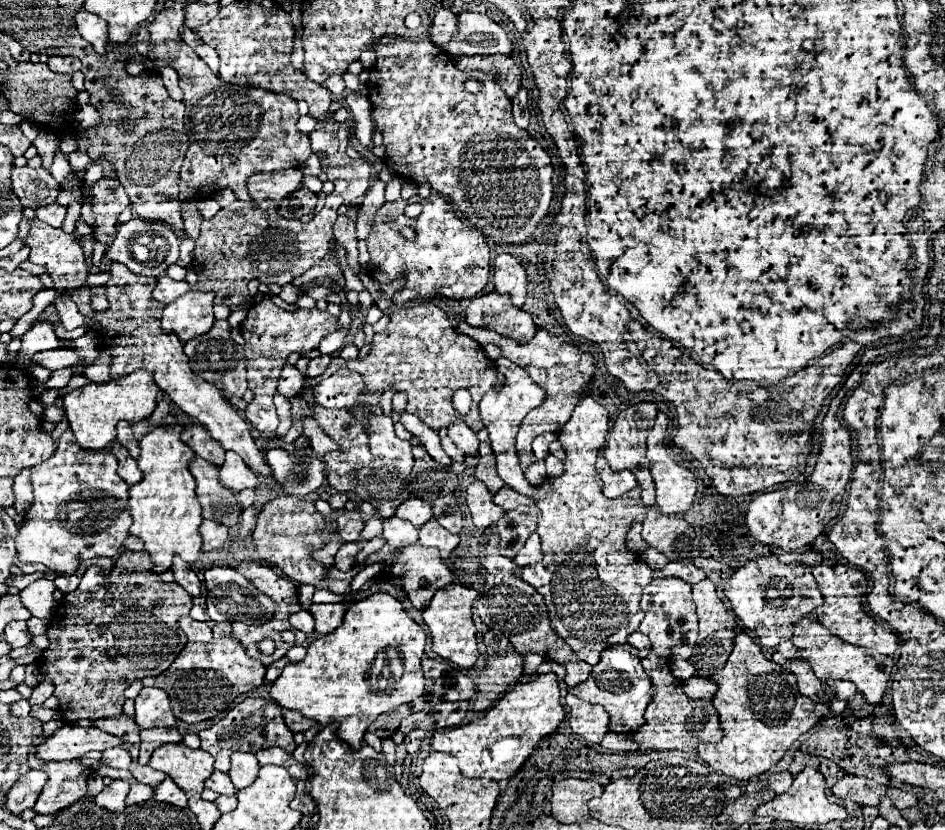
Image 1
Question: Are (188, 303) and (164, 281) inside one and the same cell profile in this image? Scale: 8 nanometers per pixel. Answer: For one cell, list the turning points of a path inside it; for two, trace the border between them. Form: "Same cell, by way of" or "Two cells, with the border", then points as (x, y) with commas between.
Two cells, with the border (165, 305), (171, 304), (171, 302), (174, 302), (192, 289)

